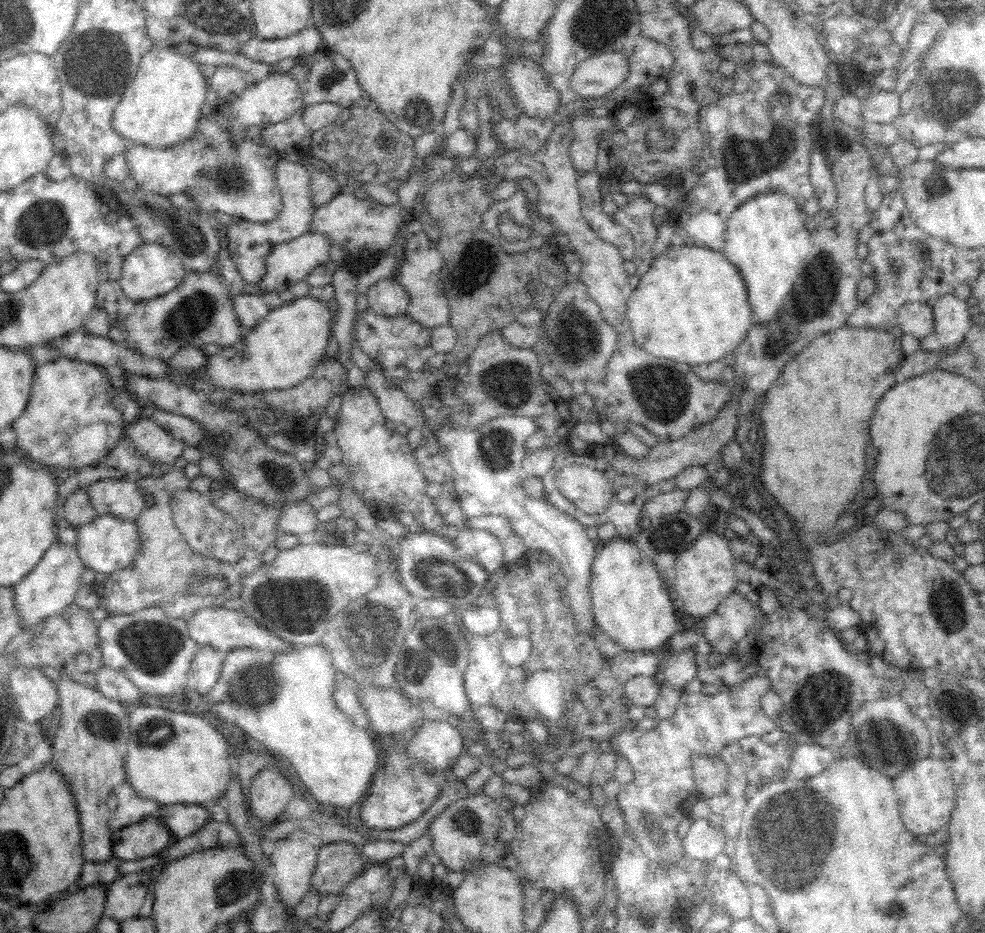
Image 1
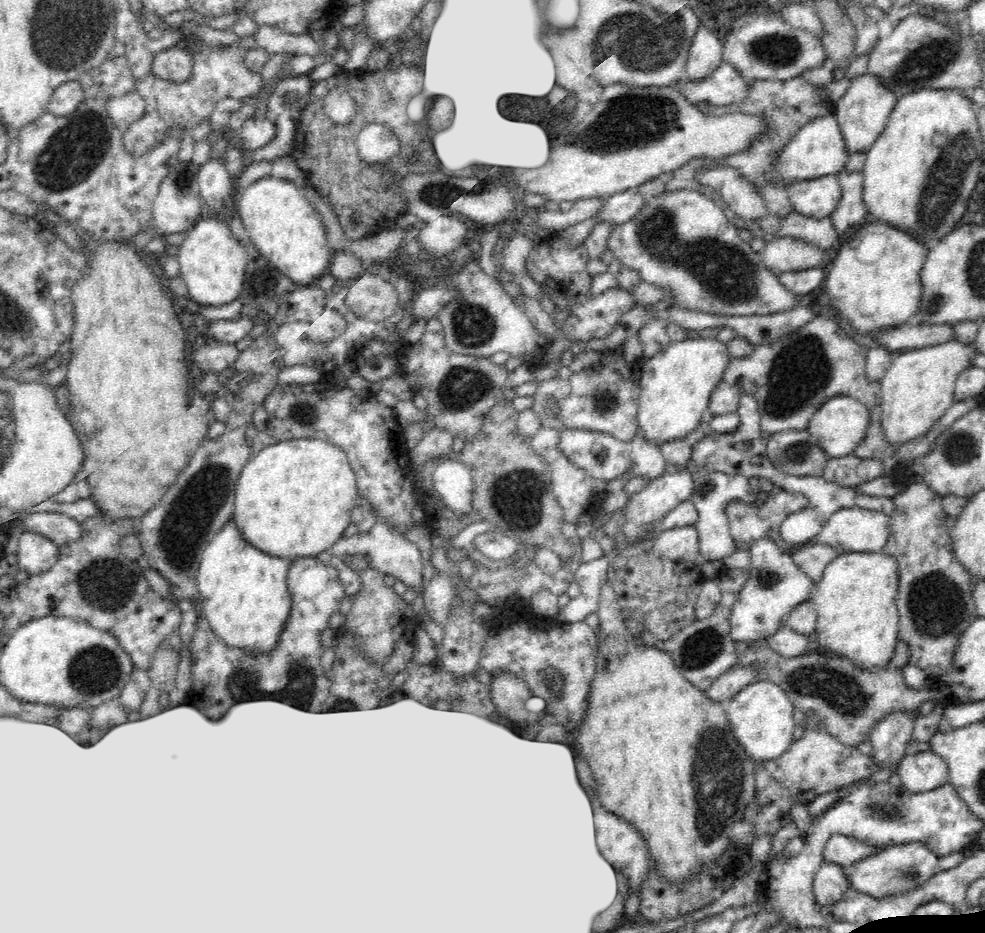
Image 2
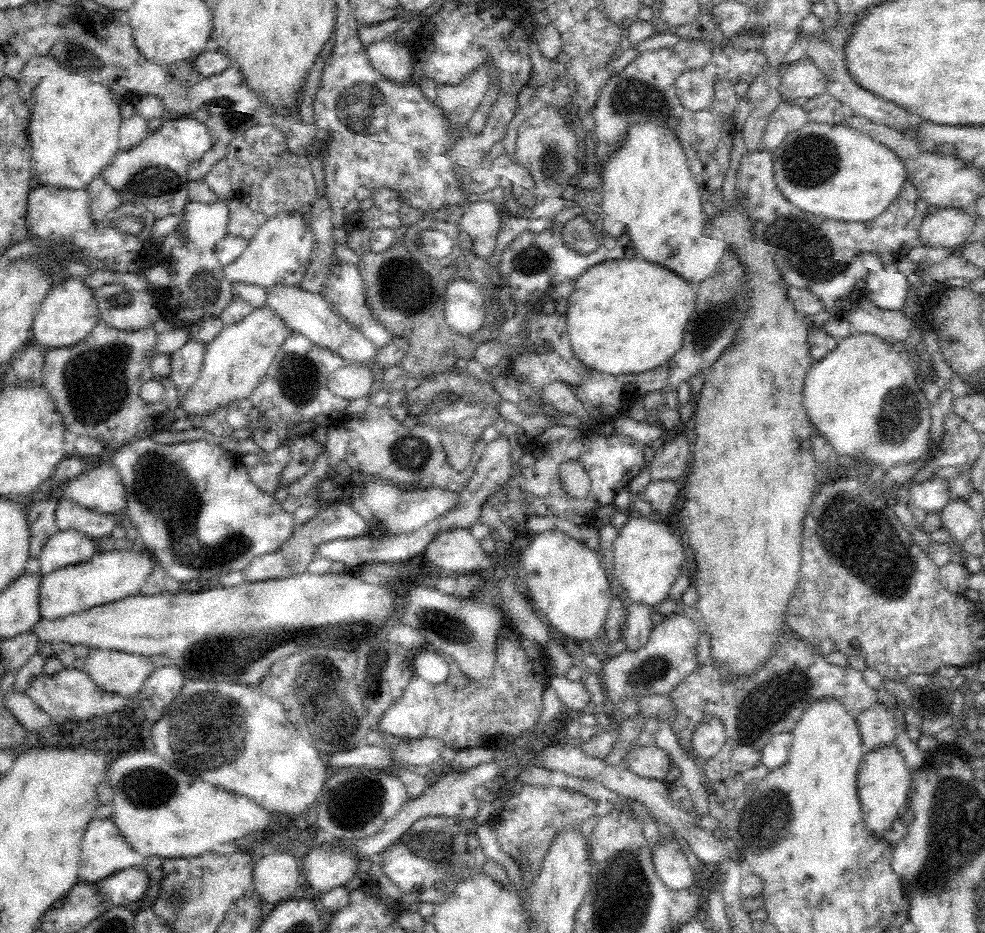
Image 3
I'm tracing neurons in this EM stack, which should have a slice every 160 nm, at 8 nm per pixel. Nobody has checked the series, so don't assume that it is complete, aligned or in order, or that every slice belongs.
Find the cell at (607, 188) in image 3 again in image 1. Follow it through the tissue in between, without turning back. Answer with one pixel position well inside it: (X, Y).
(767, 239)

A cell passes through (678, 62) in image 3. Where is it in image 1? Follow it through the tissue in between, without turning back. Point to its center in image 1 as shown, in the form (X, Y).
(760, 138)

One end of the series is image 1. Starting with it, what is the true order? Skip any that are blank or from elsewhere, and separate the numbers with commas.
1, 2, 3

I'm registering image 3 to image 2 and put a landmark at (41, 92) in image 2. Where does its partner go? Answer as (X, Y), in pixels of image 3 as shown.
(799, 760)

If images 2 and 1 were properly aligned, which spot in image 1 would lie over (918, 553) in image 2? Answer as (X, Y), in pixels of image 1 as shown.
(98, 126)

